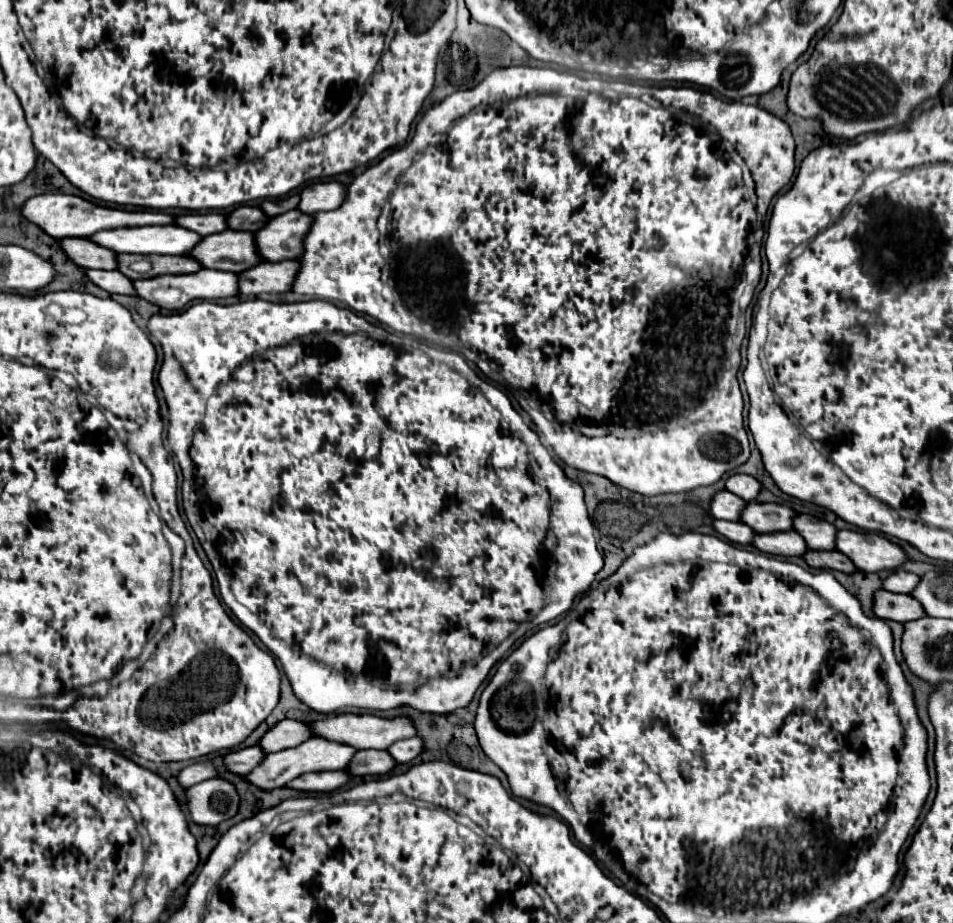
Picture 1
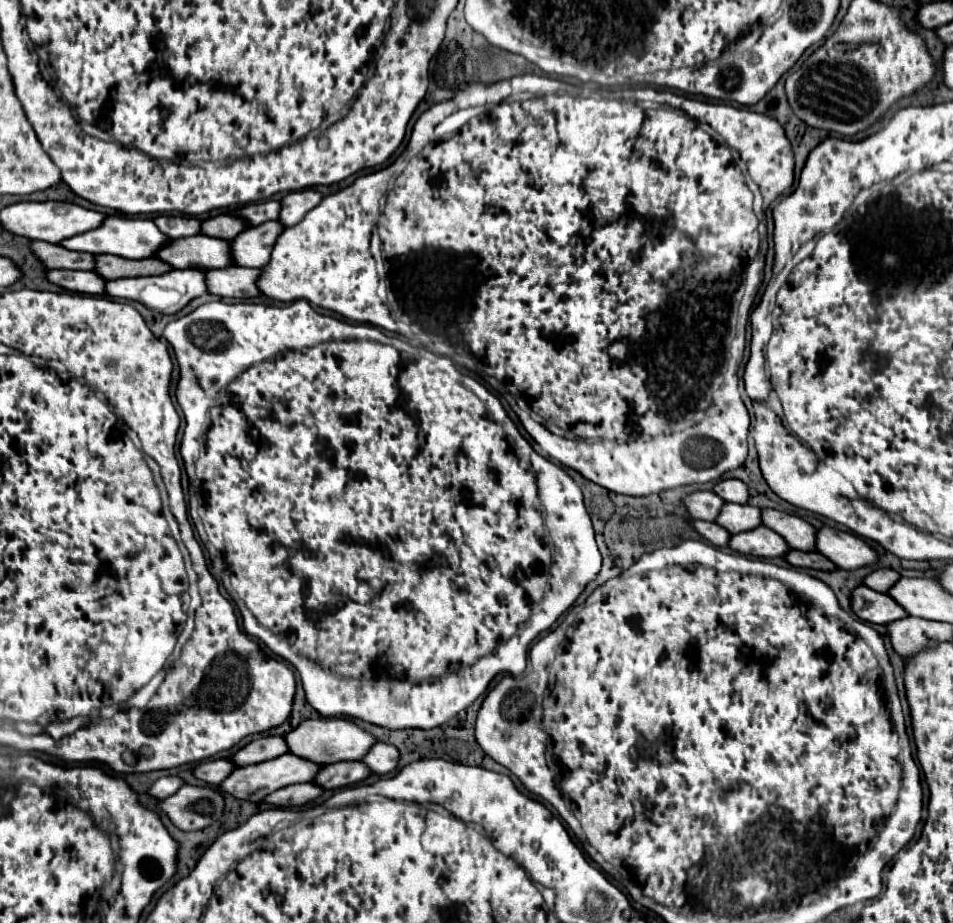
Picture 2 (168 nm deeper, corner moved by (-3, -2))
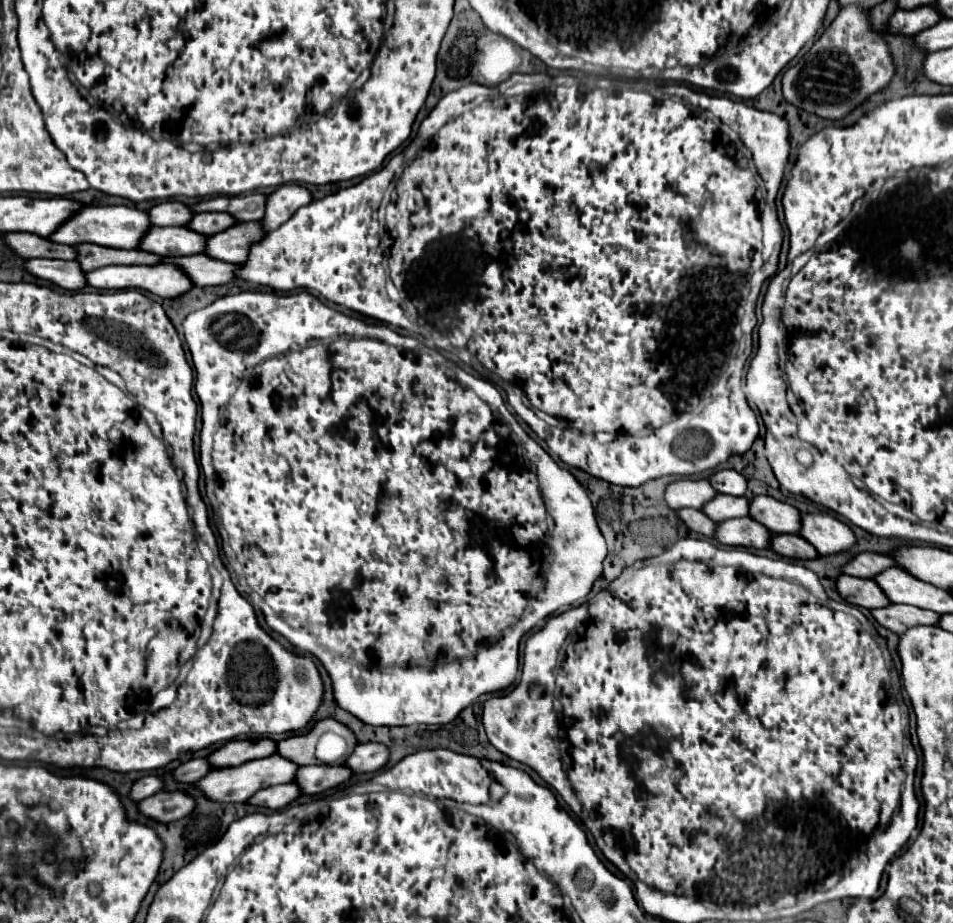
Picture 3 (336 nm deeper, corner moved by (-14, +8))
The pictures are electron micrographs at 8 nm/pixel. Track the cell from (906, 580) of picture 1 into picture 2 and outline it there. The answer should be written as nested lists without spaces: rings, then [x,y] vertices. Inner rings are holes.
[[[876,569],[874,573],[870,573],[866,579],[864,579],[864,585],[872,587],[874,591],[880,591],[880,593],[888,593],[898,581],[900,581],[900,573],[894,571],[894,569]]]

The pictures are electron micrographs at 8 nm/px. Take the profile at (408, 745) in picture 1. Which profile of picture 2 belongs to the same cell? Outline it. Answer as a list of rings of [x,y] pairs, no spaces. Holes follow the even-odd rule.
[[[376,743],[374,749],[368,751],[368,755],[362,759],[374,773],[390,773],[396,769],[400,759],[400,751],[390,743]]]

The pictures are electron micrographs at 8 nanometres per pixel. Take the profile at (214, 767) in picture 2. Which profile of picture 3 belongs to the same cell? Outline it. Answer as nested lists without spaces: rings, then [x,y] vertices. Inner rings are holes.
[[[191,759],[183,765],[179,765],[175,771],[173,771],[173,779],[177,783],[195,783],[199,781],[203,775],[207,775],[211,771],[209,763],[205,759]]]

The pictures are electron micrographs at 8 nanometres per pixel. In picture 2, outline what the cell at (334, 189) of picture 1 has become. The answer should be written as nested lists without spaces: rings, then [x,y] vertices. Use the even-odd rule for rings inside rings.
[[[304,189],[304,191],[294,191],[288,193],[282,199],[282,211],[280,211],[280,223],[290,227],[296,225],[312,207],[316,207],[320,201],[324,199],[322,193],[314,191],[314,189]]]

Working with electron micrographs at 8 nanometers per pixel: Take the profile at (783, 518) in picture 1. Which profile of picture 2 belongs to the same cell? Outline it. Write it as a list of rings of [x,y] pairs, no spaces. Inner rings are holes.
[[[726,503],[720,511],[720,519],[716,519],[718,525],[724,525],[730,533],[742,533],[750,531],[762,525],[760,509],[752,505],[738,505],[738,503]]]

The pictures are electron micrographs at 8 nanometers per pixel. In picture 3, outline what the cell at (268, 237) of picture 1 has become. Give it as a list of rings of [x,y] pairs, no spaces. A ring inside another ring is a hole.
[[[237,223],[221,233],[207,237],[205,255],[225,263],[243,263],[247,259],[247,243],[251,239],[259,239],[263,231],[259,231],[259,223]]]

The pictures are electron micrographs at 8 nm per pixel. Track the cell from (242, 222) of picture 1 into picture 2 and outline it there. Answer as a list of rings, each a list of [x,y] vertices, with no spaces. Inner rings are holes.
[[[224,213],[224,215],[218,215],[218,217],[202,221],[204,235],[220,237],[220,239],[226,239],[226,241],[232,241],[236,235],[240,235],[248,227],[250,225],[248,225],[248,221],[244,217],[238,217],[238,215],[234,217],[230,213]]]

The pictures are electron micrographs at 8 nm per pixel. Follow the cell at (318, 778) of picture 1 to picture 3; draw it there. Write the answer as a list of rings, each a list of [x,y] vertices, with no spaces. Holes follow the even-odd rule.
[[[285,783],[285,785],[275,785],[275,787],[265,787],[261,791],[257,791],[247,803],[255,805],[255,807],[267,807],[267,809],[283,809],[287,807],[291,801],[295,801],[299,797],[299,787],[295,787],[295,783]]]

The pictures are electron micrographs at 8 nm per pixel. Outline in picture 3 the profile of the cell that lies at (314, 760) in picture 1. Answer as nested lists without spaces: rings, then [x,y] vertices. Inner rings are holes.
[[[269,755],[265,759],[249,761],[239,767],[227,767],[227,769],[215,769],[211,775],[205,775],[195,783],[195,789],[199,789],[207,799],[217,801],[217,803],[245,803],[251,795],[255,795],[259,789],[267,785],[281,785],[281,783],[291,783],[295,779],[295,763],[287,763],[287,759],[279,759],[279,755]]]

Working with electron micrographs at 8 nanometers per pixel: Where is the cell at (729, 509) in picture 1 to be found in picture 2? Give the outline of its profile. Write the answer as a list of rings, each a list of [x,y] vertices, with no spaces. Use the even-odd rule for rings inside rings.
[[[696,491],[684,499],[684,505],[692,519],[704,519],[704,521],[716,521],[724,507],[724,499],[720,499],[714,491]]]

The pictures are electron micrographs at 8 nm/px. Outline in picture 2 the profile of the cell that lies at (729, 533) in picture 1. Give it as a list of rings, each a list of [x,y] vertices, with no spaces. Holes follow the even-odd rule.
[[[692,521],[692,525],[694,525],[694,529],[696,529],[704,539],[708,539],[712,545],[722,547],[722,549],[728,547],[728,541],[730,541],[732,533],[726,531],[724,527],[716,525],[716,523],[710,523],[710,521]]]

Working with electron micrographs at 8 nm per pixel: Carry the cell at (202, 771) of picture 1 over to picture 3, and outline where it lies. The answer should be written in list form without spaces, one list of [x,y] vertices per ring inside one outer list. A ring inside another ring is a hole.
[[[145,775],[141,779],[137,779],[129,791],[129,799],[131,801],[141,801],[149,795],[155,795],[157,791],[163,789],[163,779],[155,777],[155,775]]]

